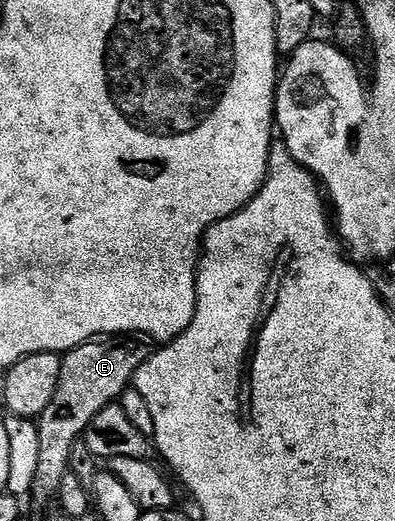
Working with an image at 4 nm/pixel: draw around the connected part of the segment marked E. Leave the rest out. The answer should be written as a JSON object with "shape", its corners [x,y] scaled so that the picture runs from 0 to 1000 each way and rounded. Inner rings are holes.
{"shape":[[[268,647],[256,655],[210,658],[208,664],[157,681],[152,739],[142,739],[142,756],[132,760],[122,785],[111,785],[111,793],[91,806],[101,831],[101,885],[91,891],[91,923],[81,923],[76,940],[81,958],[96,965],[129,967],[144,960],[152,923],[162,923],[162,916],[177,910],[182,862],[210,841],[225,810],[268,779],[296,775],[306,768],[309,758],[337,737],[344,708],[354,708],[354,701],[365,701],[365,693],[375,693],[375,685],[387,681],[392,672],[392,660],[367,647]]]}

